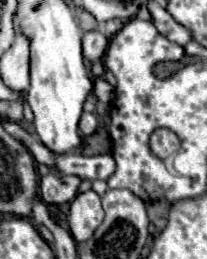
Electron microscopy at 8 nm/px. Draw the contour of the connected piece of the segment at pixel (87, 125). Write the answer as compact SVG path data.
M86 101L84 105L84 113L82 113L82 119L80 119L80 131L82 135L92 135L98 127L98 113L96 113L96 107L92 101Z

